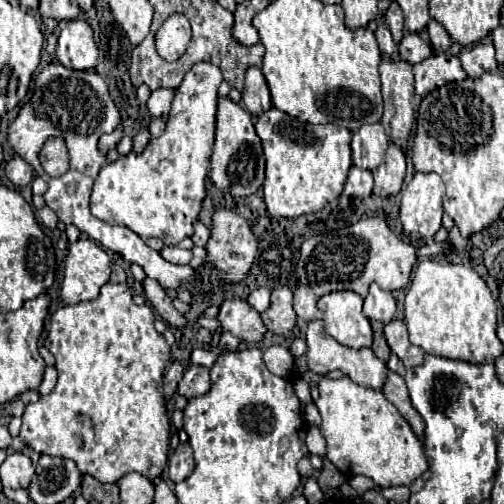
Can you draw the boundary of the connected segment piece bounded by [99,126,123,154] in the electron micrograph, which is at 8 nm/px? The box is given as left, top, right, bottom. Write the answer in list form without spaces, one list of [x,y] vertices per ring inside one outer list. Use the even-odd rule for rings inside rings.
[[[119,126],[119,128],[117,128],[115,132],[111,132],[111,134],[103,134],[103,136],[99,138],[99,150],[101,150],[103,154],[107,154],[107,150],[109,150],[109,148],[115,148],[121,138],[123,138],[123,126]]]

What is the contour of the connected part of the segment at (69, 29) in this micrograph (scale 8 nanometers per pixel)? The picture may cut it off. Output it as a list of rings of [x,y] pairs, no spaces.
[[[69,20],[59,34],[55,56],[65,68],[89,70],[95,68],[99,50],[93,40],[93,30],[85,20]]]

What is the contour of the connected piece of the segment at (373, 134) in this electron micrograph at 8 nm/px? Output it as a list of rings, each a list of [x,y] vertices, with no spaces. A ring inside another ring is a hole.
[[[380,122],[364,124],[352,135],[353,164],[361,170],[377,168],[385,158],[387,146],[389,146],[389,136],[385,134]]]

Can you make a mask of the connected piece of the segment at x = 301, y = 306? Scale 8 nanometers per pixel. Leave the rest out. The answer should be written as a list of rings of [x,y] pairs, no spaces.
[[[297,286],[295,290],[295,312],[301,320],[317,320],[321,318],[321,310],[317,308],[317,296],[309,286]]]

